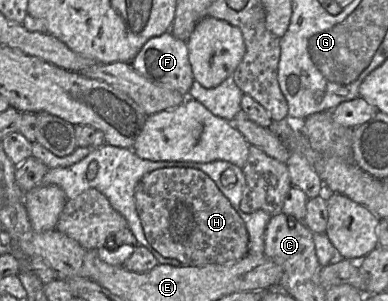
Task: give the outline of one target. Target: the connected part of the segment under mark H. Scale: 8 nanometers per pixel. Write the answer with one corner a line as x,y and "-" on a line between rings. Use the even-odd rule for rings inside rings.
161,168
144,175
135,187
135,205
140,218
142,228
147,241
163,257
177,259
181,265
185,266
206,266
211,264
223,264
232,261
238,261
248,254
249,236
245,223
233,208
230,201
218,189
215,182
203,171
196,168

